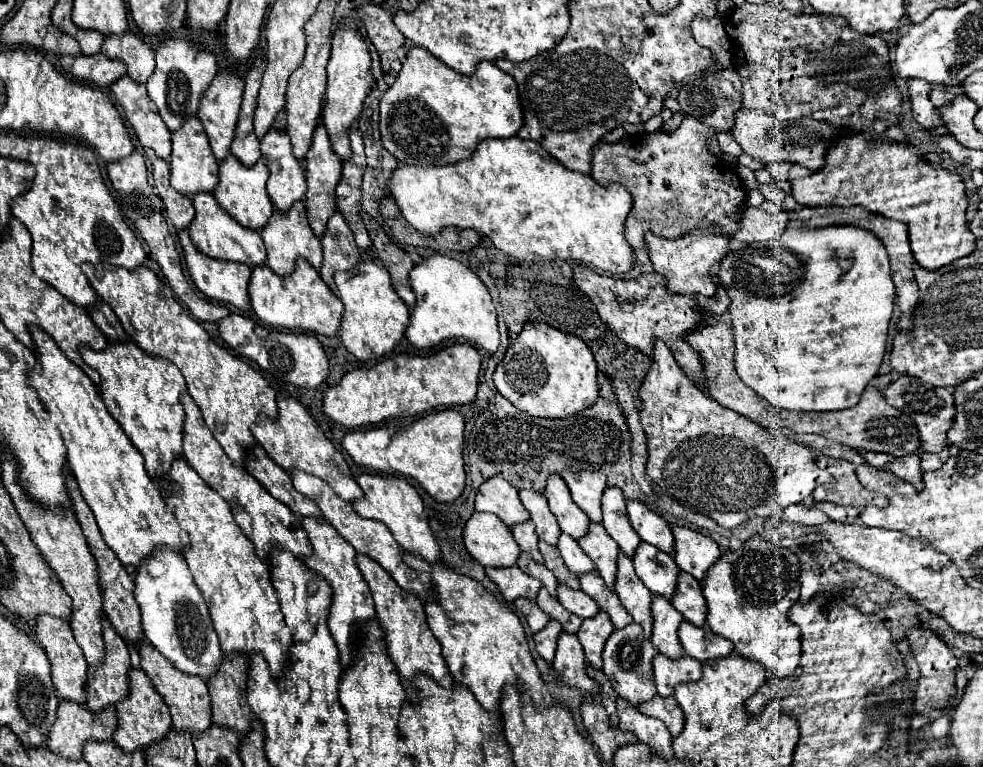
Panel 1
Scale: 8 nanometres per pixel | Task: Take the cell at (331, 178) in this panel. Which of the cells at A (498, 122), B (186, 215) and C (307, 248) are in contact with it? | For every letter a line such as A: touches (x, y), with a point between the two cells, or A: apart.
A: apart
B: apart
C: touches (308, 222)

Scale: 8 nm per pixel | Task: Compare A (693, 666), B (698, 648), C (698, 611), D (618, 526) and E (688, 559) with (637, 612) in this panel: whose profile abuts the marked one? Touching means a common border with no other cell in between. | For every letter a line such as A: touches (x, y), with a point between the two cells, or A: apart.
A: apart
B: apart
C: apart
D: touches (625, 554)
E: apart

